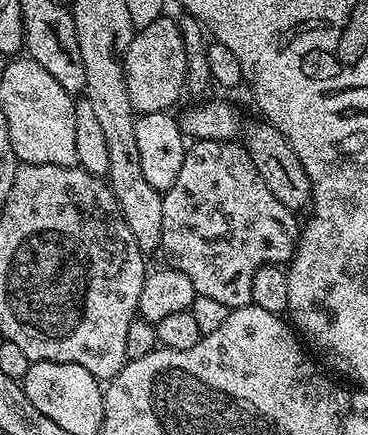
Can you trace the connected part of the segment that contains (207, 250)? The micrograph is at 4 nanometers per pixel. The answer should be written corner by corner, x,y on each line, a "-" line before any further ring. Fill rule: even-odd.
199,139
191,142
186,149
186,156
180,165
180,173
176,177
176,181
172,185
172,189
168,189
162,196
163,209
163,231
161,250
166,250
166,259
171,268
180,273
184,273
184,277
188,277
188,281
192,281
195,292
204,297
213,297
214,300
220,301
220,305
231,309
236,307
251,306
250,294
252,293
252,277
257,271
263,270
267,265
286,265
294,258
294,248
297,244
300,234
299,224
294,224
295,216
284,205
280,205
280,201
276,201
276,197
272,197
272,189
268,189
268,185
264,185
264,177
260,177
260,173
256,173
256,165
252,165
252,157
248,157
246,148
241,142
231,141
228,139

